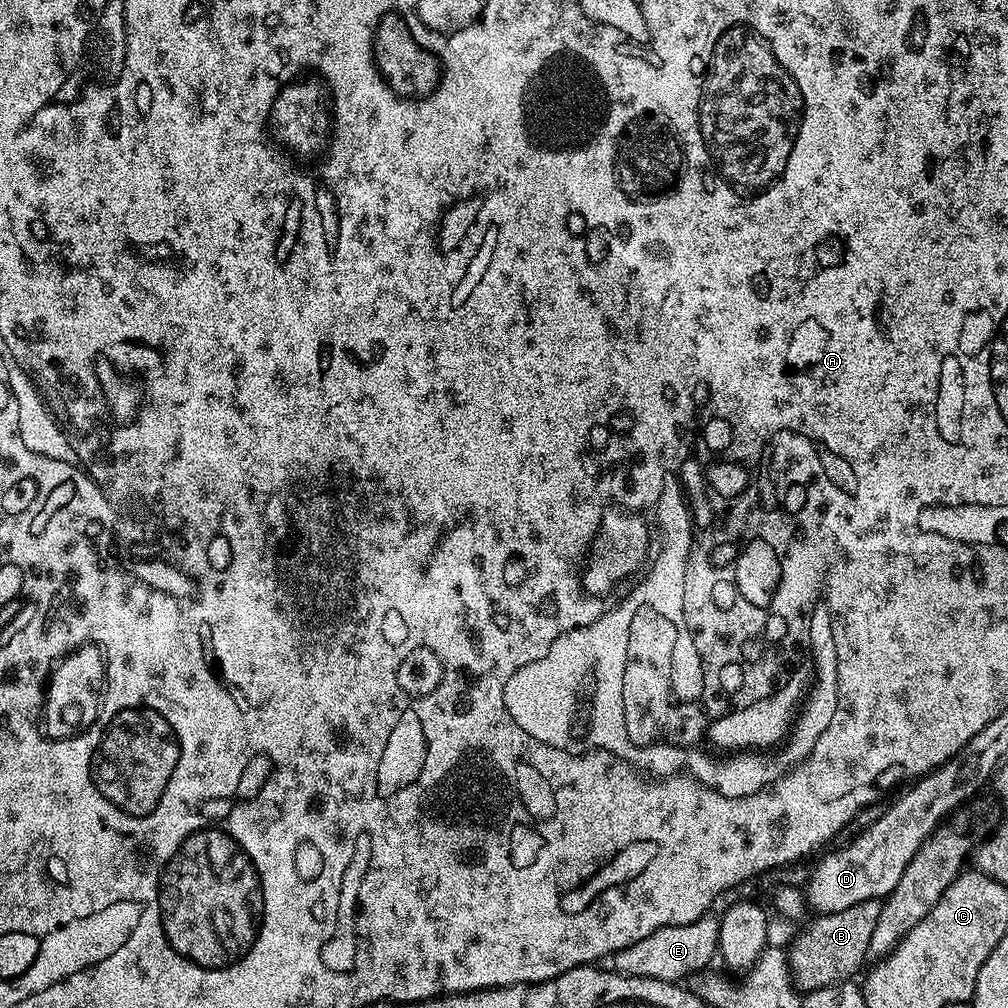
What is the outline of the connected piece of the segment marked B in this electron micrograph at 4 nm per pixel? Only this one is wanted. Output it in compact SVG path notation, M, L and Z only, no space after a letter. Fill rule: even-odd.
M880 900L858 902L850 910L825 912L817 915L796 937L792 945L787 945L788 970L792 973L792 983L801 993L807 994L831 984L842 984L853 979L860 967L868 960L870 934L878 924Z

